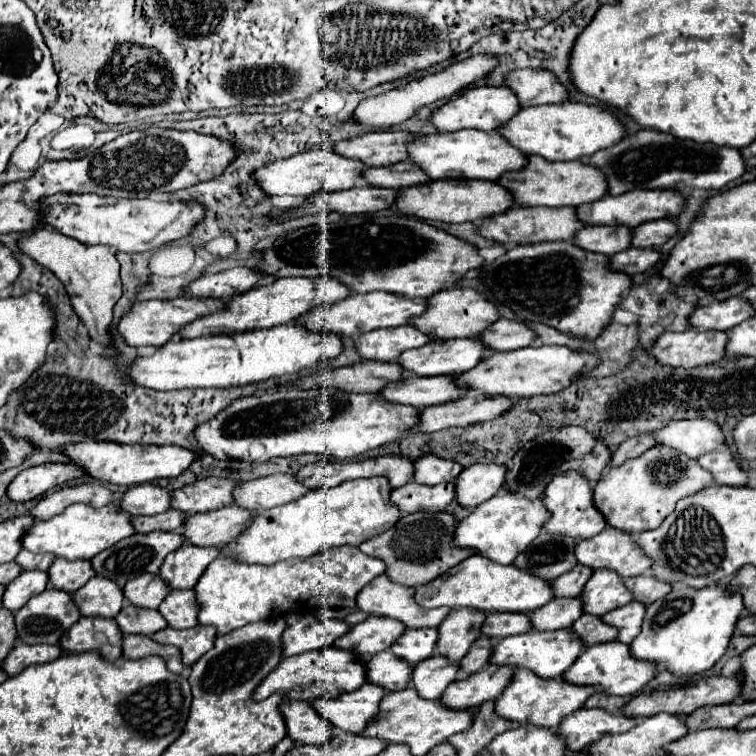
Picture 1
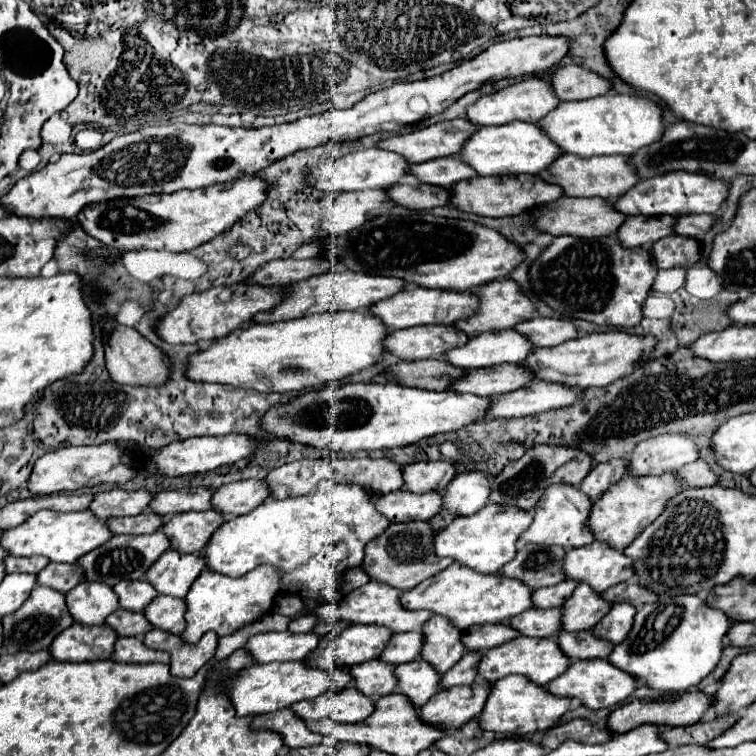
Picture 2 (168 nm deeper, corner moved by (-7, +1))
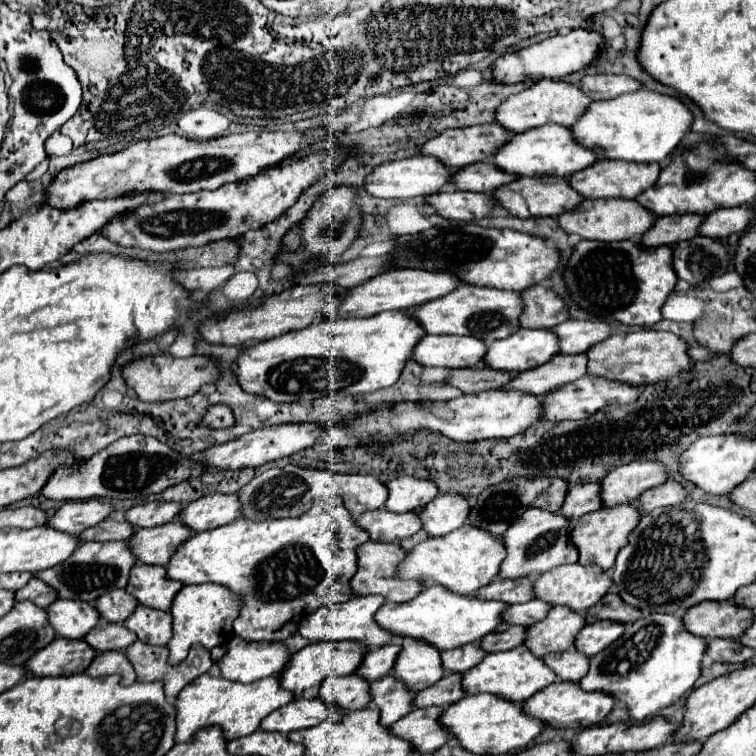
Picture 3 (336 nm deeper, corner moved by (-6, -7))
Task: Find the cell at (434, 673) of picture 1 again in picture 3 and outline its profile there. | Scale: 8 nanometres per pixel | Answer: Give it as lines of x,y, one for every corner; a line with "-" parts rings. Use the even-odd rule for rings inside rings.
386,676
386,678
370,684
370,700
380,710
382,726
390,726
400,716
410,712
414,708
412,698
414,698
414,694
394,676

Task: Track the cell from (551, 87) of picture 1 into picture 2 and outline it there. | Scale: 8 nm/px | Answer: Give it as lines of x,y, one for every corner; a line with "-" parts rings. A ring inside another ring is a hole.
573,64
557,68
551,74
549,84
553,86
553,92
559,100
587,100
607,94
609,90
607,80

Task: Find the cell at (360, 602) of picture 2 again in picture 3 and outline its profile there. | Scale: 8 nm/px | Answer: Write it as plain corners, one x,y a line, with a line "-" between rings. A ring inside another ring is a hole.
352,596
344,604
334,604
334,606
322,606
320,610
312,612
300,622
298,632
308,638
310,642
342,642
342,640
356,640
362,642
366,648
380,648
384,644
396,642
396,638
382,630
374,622
376,610
382,606
382,596

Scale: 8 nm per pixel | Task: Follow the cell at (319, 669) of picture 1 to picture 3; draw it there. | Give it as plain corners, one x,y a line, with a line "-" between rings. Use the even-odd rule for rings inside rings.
202,674
196,680
192,680
176,698
176,742
192,742
194,734
208,726
220,726
224,740
234,740
246,734
252,734
258,730
260,722
274,712
276,708
292,702
292,692
280,688
280,682
276,676
268,676
262,680
254,680
250,684
238,684
230,682
222,676
210,676

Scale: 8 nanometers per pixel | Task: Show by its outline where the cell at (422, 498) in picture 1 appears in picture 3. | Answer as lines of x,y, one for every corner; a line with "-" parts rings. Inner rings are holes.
386,508
364,512
356,518
356,524
370,534
372,542
400,542
422,528
422,522
414,512
394,514

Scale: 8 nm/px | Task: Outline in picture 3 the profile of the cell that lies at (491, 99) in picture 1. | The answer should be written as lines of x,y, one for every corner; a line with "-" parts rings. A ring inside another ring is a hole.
544,78
540,82
534,82
528,90
514,94
506,102
502,102
496,110
496,120
498,120
498,124
502,124
504,128
508,128
514,134
544,126
548,122
556,122
556,124
570,128
586,112
586,108
590,104
592,104
592,100
578,86
564,82
564,80

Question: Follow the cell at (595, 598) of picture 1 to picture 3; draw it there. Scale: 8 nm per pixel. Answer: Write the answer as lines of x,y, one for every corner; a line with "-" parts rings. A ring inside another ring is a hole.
554,606
544,620
528,626
524,646
538,658
544,658
550,652
566,652
574,646
574,638
584,624
582,614

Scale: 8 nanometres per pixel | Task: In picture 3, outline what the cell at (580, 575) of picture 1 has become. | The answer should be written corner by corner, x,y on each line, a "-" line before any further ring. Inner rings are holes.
530,600
524,604
514,604
508,606
502,612
502,622
510,624
510,626
528,626
528,624
536,624
538,620
542,620
546,616
546,612
550,610
550,606
542,600

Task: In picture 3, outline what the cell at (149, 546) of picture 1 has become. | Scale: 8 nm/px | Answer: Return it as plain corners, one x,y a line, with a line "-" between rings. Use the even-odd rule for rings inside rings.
84,542
76,548
72,556
68,556
68,560
64,560
62,564
56,564
54,568
36,572
34,576
46,582
50,588
54,588
58,598
94,602
98,596
102,596
108,590
126,588
128,574
134,564
136,560
128,550
126,542

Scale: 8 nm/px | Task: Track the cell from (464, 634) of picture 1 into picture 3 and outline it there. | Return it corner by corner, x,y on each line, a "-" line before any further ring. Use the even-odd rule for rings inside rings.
404,640
402,650
392,668
392,676
408,686
410,692
424,690
436,684
442,676
442,660
436,648
422,644
420,640

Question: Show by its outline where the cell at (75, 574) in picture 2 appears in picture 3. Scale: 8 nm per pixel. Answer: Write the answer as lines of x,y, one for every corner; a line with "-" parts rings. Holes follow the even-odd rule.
32,578
24,588
20,588
18,592
16,592
16,602
20,602
20,600
30,600
30,602
34,602
36,606
40,606
40,608
48,608
54,600
56,600
56,592
52,590
52,588
48,588
42,580
36,580
36,578

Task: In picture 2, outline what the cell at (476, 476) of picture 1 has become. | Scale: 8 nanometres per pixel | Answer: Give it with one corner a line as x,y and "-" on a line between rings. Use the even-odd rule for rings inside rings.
473,470
457,474
449,486
443,490
445,506
455,516
471,516
479,512
491,494
491,480
489,472

